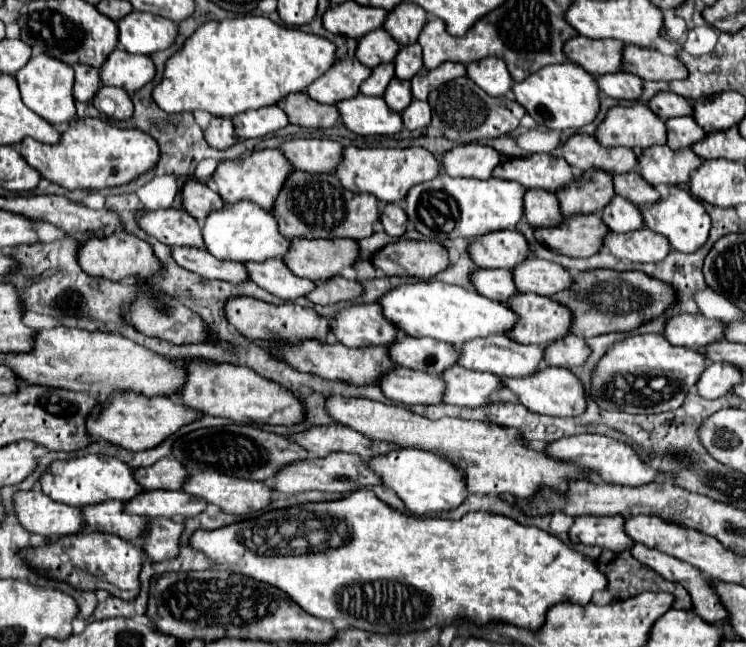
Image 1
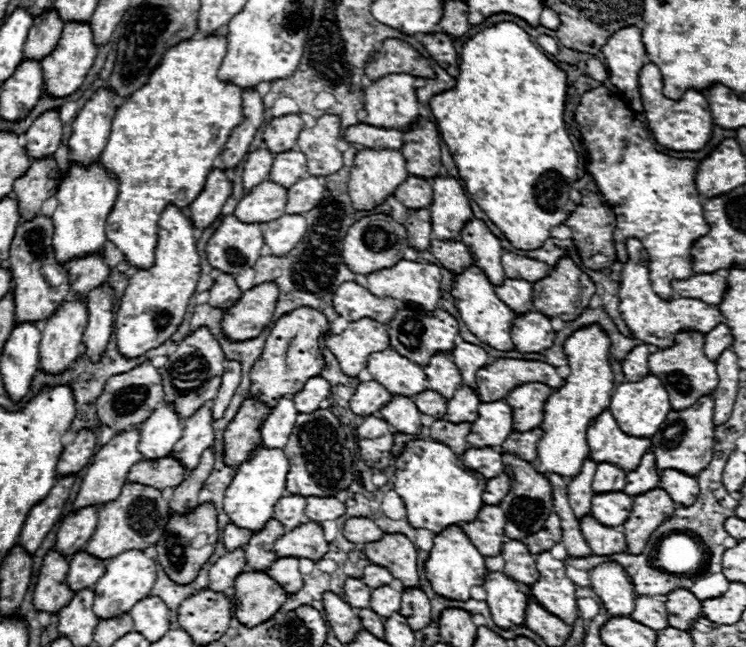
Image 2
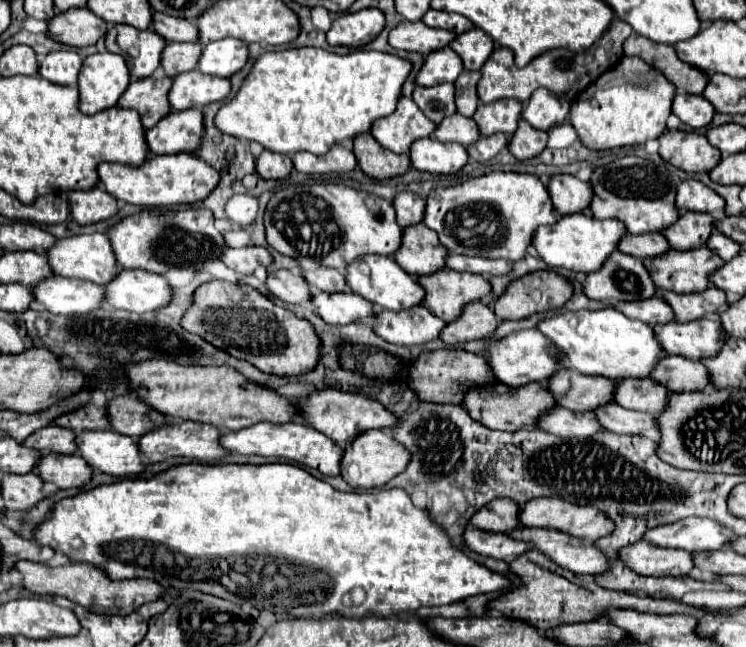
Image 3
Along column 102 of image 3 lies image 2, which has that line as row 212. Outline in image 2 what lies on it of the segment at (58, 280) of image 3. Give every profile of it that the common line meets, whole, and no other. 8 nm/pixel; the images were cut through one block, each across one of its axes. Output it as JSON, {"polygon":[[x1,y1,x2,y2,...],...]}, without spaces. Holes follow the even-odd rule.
{"polygon":[[306,174,300,180,296,180,296,184,292,188,288,188,286,212,304,214,310,208,314,208,314,204,318,204,318,200,322,200,322,196,324,196,324,186,320,184,320,180,316,176]]}

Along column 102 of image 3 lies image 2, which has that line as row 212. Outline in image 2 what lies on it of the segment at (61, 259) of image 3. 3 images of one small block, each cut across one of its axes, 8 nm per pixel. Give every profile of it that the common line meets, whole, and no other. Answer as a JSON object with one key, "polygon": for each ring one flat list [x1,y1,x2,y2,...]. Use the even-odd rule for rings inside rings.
{"polygon":[[266,180,254,186,236,206,234,214,246,222,270,222,284,214,286,208,286,188]]}

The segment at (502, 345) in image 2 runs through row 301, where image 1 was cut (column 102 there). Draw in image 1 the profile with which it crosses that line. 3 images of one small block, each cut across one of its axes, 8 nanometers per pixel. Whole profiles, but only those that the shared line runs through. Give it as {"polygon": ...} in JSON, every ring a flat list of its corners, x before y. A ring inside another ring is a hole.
{"polygon":[[88,454,82,458,70,460,54,460,48,470,40,478,42,492,56,502,66,502,68,506,88,506,104,500,120,500,126,502,142,492,142,486,134,480,132,470,114,456,104,454]]}

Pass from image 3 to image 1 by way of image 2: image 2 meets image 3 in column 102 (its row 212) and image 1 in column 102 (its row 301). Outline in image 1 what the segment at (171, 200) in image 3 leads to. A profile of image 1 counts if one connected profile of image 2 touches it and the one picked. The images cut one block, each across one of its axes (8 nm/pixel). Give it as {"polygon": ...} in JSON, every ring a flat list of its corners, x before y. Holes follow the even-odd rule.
{"polygon":[[80,118,70,126,58,146,24,138,20,144,22,158,36,168,42,178,60,184,66,190,104,190,132,182,158,164,158,142,138,128,116,128,100,118]]}

